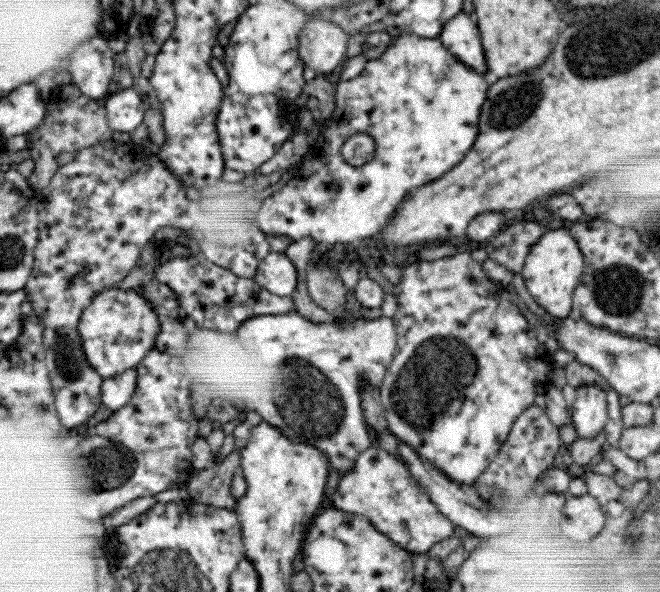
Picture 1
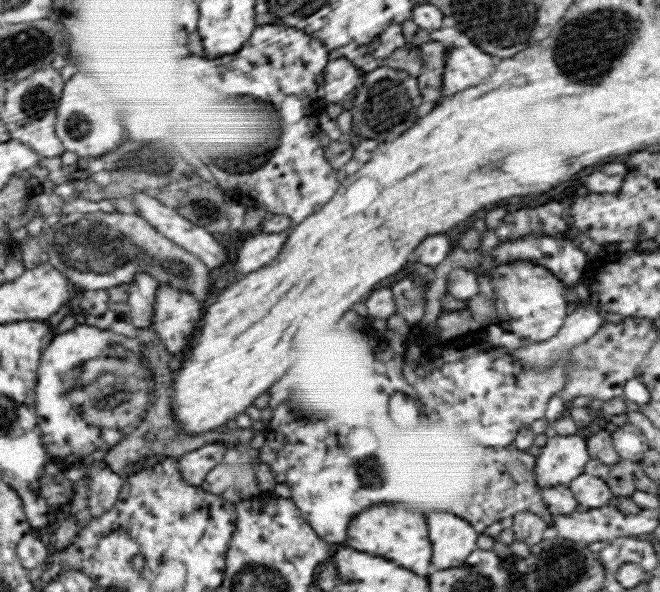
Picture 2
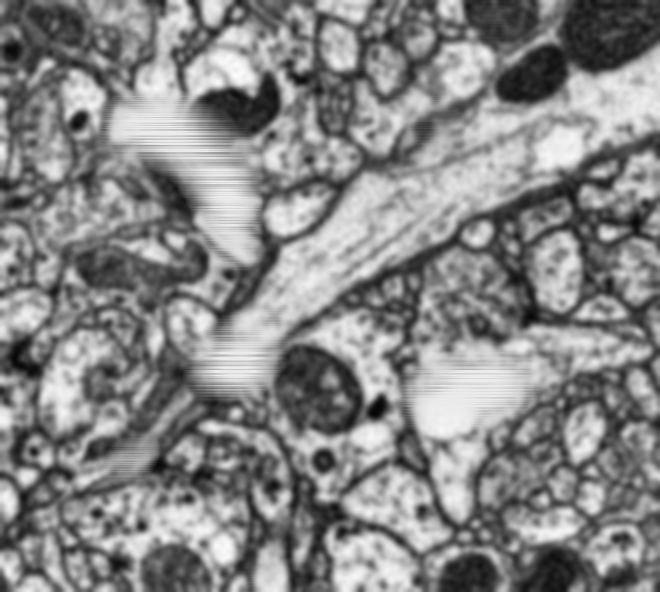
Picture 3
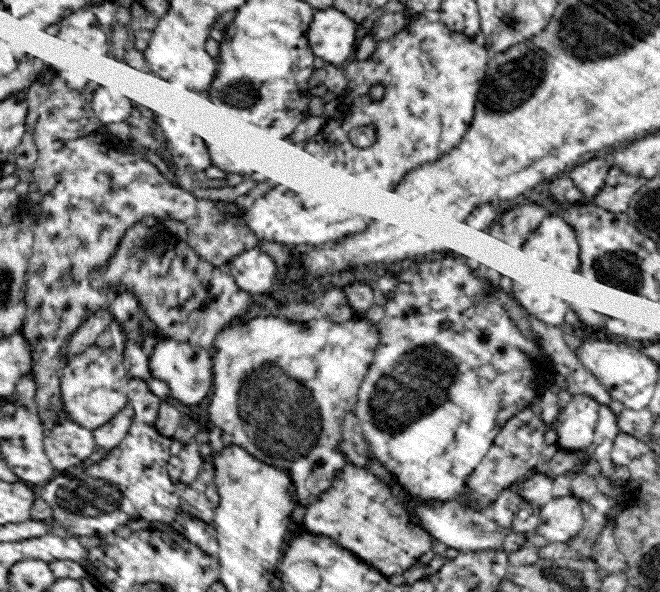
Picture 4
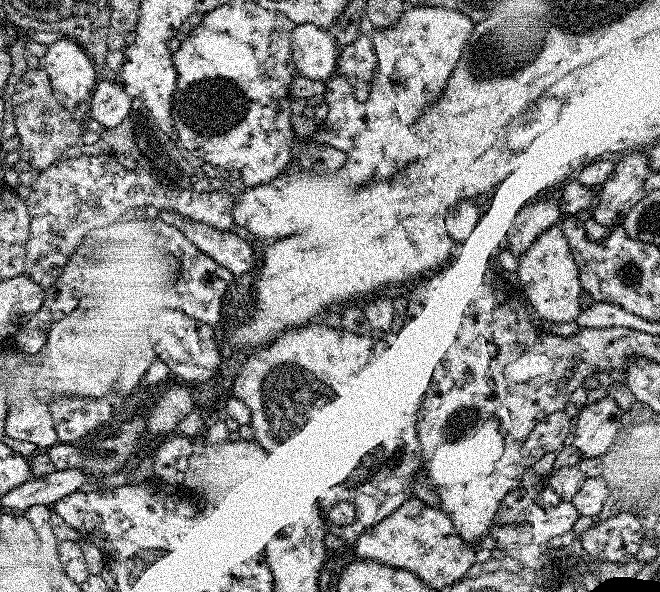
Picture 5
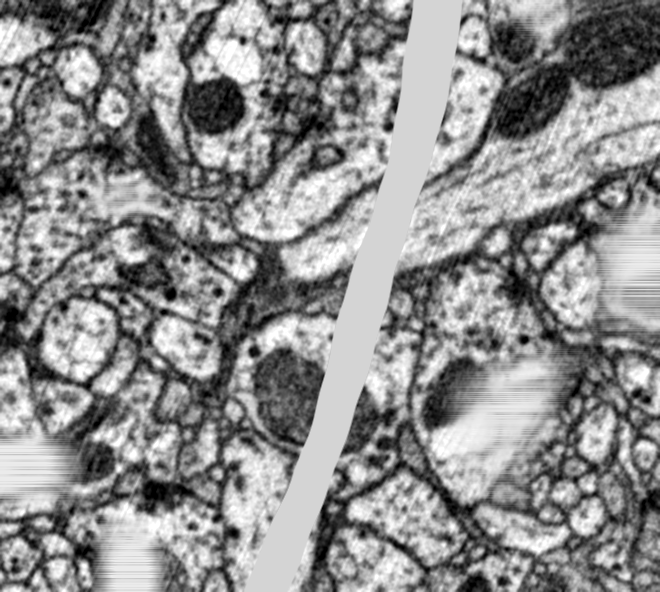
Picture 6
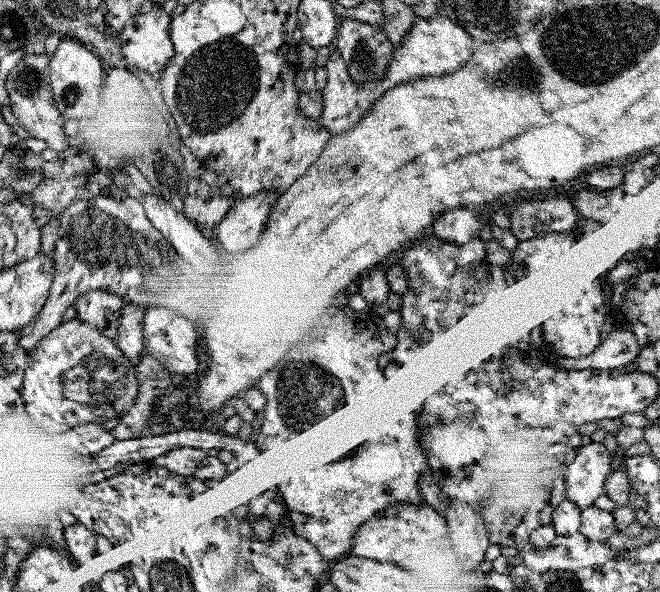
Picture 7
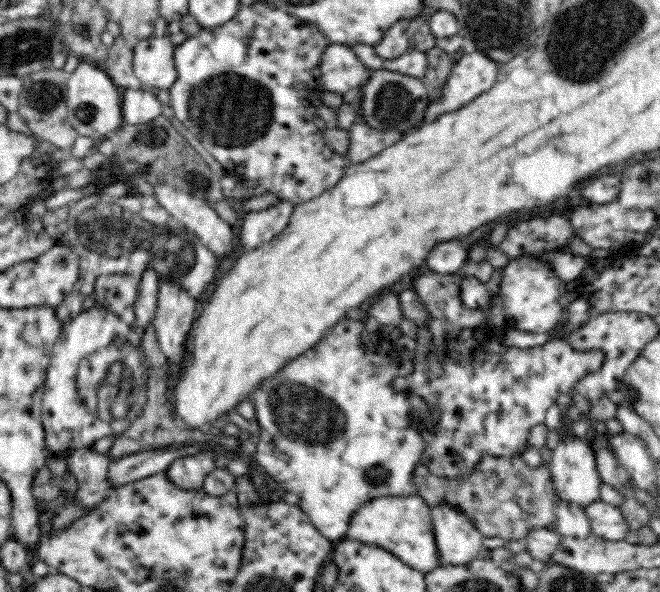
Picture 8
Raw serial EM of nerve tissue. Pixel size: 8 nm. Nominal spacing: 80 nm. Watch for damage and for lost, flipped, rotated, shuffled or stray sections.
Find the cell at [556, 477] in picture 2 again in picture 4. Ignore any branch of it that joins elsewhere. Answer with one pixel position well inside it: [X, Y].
[576, 424]

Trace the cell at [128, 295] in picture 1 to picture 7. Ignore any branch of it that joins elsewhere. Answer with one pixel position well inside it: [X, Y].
[78, 383]

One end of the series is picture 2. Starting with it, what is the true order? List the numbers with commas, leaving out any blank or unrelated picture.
2, 8, 7, 3, 5, 6, 4, 1

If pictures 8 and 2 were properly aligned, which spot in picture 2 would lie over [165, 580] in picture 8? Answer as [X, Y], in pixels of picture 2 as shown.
[167, 575]

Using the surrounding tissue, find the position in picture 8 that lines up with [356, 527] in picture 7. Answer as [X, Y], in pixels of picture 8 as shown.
[347, 507]

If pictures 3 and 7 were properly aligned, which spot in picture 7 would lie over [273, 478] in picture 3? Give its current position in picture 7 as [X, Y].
[269, 508]

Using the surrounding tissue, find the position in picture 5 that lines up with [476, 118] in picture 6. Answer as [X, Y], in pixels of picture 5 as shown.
[440, 70]

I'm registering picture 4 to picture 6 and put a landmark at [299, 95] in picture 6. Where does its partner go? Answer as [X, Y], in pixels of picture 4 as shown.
[327, 86]

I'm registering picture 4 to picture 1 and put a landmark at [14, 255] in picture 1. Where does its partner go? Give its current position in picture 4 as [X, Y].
[6, 295]

